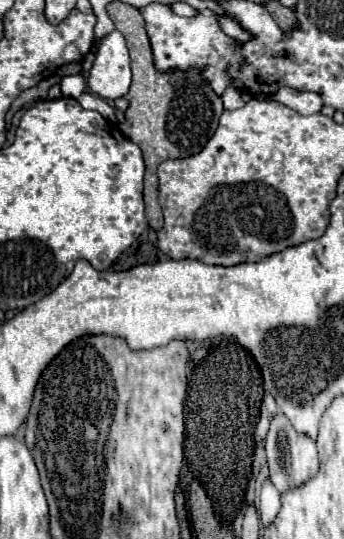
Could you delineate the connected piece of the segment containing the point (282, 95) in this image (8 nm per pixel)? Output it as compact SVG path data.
M283 87L273 95L273 99L287 105L287 107L291 107L291 109L295 109L301 115L319 113L319 95L315 95L315 93L295 91L295 89Z

